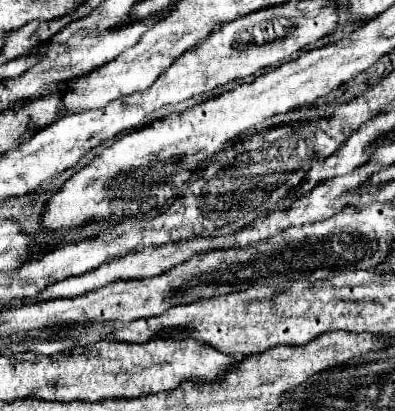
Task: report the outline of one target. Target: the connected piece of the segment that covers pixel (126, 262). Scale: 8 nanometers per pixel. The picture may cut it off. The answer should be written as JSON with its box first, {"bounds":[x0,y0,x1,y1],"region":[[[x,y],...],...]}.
{"bounds":[35,241,187,301],"region":[[[179,241],[179,243],[169,243],[169,245],[163,245],[163,247],[147,247],[147,249],[143,249],[143,251],[135,251],[135,253],[129,253],[129,255],[125,255],[125,257],[107,261],[107,263],[103,263],[101,267],[89,271],[89,273],[83,273],[83,275],[65,279],[63,283],[53,283],[51,287],[45,287],[43,291],[39,291],[39,295],[35,297],[35,301],[61,299],[61,297],[77,297],[77,295],[83,295],[83,293],[87,293],[87,291],[101,289],[101,287],[105,287],[107,283],[117,281],[117,279],[155,277],[155,275],[159,275],[159,273],[163,273],[163,271],[169,271],[169,269],[175,267],[177,263],[183,263],[183,259],[187,257],[187,255],[185,255],[185,245],[187,245],[187,243]]]}

